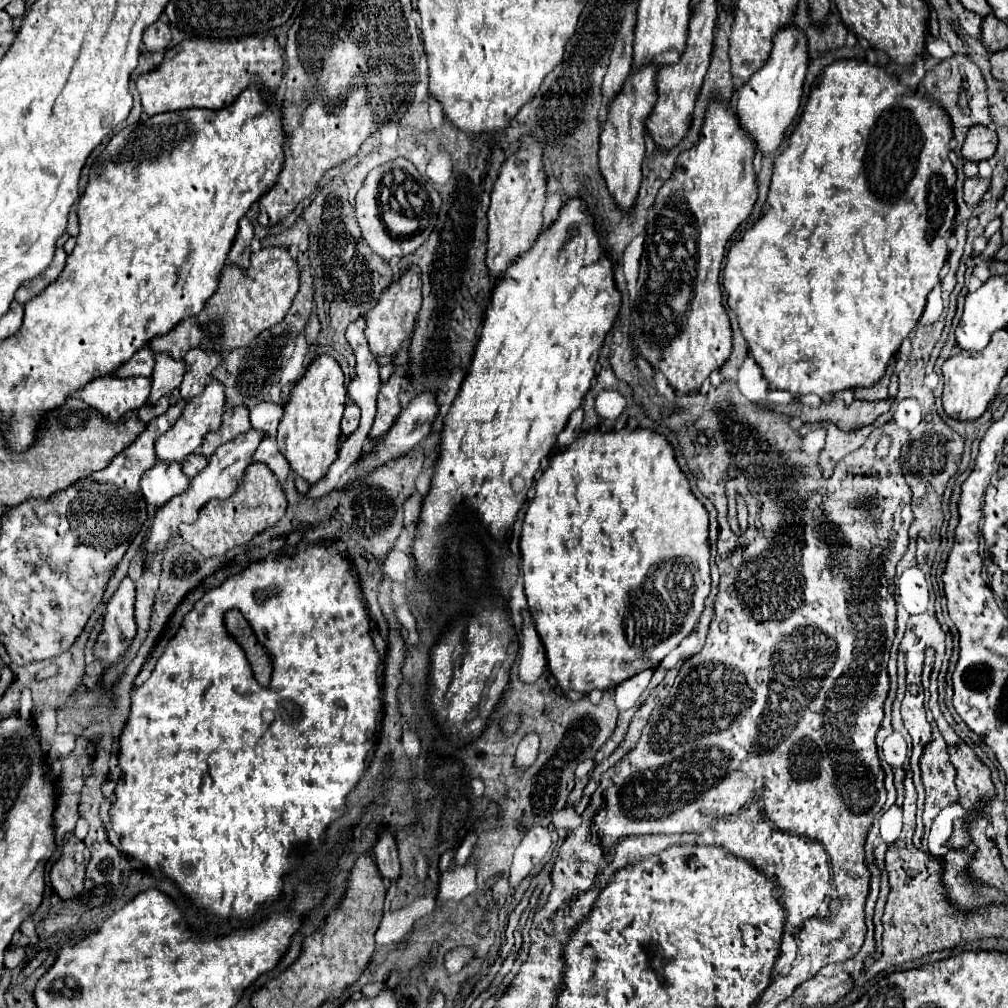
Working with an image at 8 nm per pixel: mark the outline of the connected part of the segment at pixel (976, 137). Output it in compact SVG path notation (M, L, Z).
M974 125L974 127L970 127L966 141L962 145L962 157L966 161L974 161L974 163L986 161L994 155L996 145L998 145L998 137L990 127Z

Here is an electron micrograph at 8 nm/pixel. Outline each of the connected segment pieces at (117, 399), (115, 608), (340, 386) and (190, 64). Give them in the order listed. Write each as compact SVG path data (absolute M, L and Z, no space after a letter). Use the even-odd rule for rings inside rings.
M96 377L82 391L80 399L98 409L106 419L118 421L124 413L140 409L150 395L150 379L146 377Z
M124 577L118 591L110 597L104 613L102 631L94 645L94 657L108 669L118 663L136 635L134 623L134 583Z
M320 355L308 367L306 375L292 387L290 399L284 407L284 417L278 425L278 447L288 459L290 469L300 475L306 483L318 483L338 459L340 443L340 419L344 413L346 389L344 373L334 357Z
M248 37L250 41L234 43L206 43L206 41L182 41L180 45L166 51L162 63L140 75L136 89L142 97L146 115L158 115L164 111L180 111L190 107L222 109L232 105L242 91L248 87L262 89L264 103L270 103L280 91L284 77L284 49L278 39ZM268 51L268 53L266 53Z

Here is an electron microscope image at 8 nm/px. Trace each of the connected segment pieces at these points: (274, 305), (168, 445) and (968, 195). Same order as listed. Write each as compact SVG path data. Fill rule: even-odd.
M264 247L252 255L252 265L244 271L238 265L226 265L222 269L218 291L210 297L206 307L184 321L172 331L150 341L154 353L168 353L174 359L182 359L192 347L202 347L210 353L228 353L234 347L246 347L260 331L278 323L292 305L298 293L300 271L290 251L284 247Z
M212 381L200 395L196 395L194 399L188 401L188 405L184 407L180 419L170 427L170 431L166 431L164 435L160 435L154 443L154 451L156 451L156 459L158 461L184 461L190 453L196 453L198 447L202 445L202 439L208 431L218 431L220 423L222 423L222 411L224 411L224 387L218 381Z
M980 177L966 179L964 181L964 201L968 203L968 207L976 207L982 195L988 191L988 187L990 187L990 179L980 179Z

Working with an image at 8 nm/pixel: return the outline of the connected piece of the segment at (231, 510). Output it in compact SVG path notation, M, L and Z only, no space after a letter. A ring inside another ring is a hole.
M252 463L246 469L246 477L240 487L228 499L210 501L198 517L198 523L182 525L180 537L198 549L206 557L224 555L228 549L246 545L254 535L262 533L266 527L276 525L286 513L286 495L276 475L264 463Z

